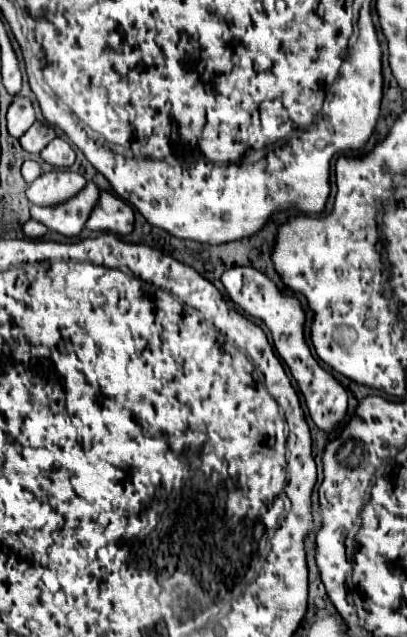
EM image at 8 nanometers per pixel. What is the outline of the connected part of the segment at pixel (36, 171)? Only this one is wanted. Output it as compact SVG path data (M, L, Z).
M24 161L24 165L22 165L22 177L24 177L26 183L32 183L40 173L42 171L40 171L40 165L36 161Z

